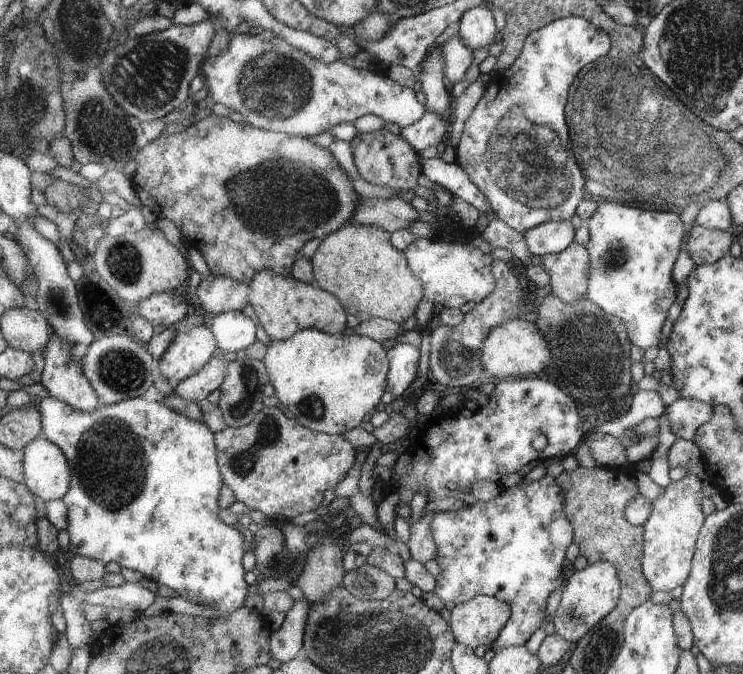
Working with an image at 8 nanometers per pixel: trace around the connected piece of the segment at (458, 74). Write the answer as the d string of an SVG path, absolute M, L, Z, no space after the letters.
M455 29L443 33L441 37L435 41L434 46L441 45L444 50L442 55L445 61L445 76L447 80L447 86L452 86L455 82L463 80L467 70L471 68L471 64L475 62L473 60L474 50L468 47L466 43Z

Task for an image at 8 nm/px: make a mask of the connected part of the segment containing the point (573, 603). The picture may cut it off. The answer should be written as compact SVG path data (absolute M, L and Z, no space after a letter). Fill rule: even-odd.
M600 561L588 564L583 570L571 570L561 604L552 620L556 633L568 642L578 643L617 608L622 597L622 586L618 568L609 562Z

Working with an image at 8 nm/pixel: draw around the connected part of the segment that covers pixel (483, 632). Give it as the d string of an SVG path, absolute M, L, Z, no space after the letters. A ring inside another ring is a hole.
M480 595L452 606L449 623L457 643L473 649L479 646L491 648L511 618L512 609L506 601Z

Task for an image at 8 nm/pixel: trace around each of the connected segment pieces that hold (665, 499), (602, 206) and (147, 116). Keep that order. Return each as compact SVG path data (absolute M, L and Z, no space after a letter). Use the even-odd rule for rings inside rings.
M686 475L669 483L652 501L654 519L644 525L646 533L642 564L643 573L651 582L654 592L671 592L679 586L683 587L691 575L699 534L706 520L701 508L706 495L703 492L705 484L696 476Z
M601 200L598 209L595 214L587 220L586 224L590 228L590 241L586 244L586 247L590 250L591 255L591 266L590 266L590 281L588 286L587 298L591 299L597 306L600 306L605 312L610 315L617 315L621 320L626 322L628 335L630 336L631 342L643 350L651 348L659 344L661 337L661 330L663 330L663 324L669 316L669 310L677 298L678 285L673 281L673 266L681 254L681 248L683 248L683 234L685 234L685 226L683 226L683 220L679 218L679 214L675 212L665 212L661 210L643 210L643 208L635 208L635 206L629 206L622 202Z
M203 20L199 24L175 25L171 24L164 31L157 31L145 36L132 37L125 43L119 43L117 48L109 50L103 56L103 82L109 94L128 114L135 116L140 123L153 122L157 118L165 118L173 111L184 107L192 99L191 80L200 75L203 62L206 61L213 38L217 36L215 24Z

